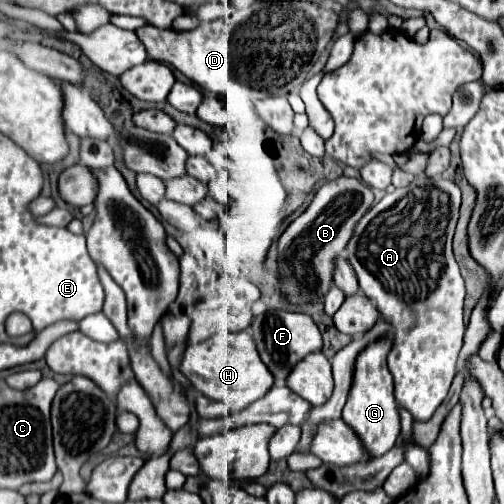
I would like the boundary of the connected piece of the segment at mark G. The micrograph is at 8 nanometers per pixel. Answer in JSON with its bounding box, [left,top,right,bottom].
[343,334,399,458]

